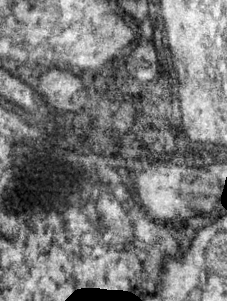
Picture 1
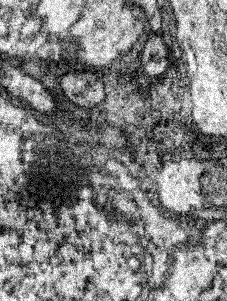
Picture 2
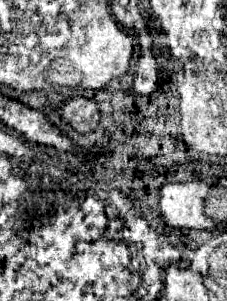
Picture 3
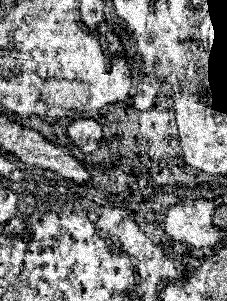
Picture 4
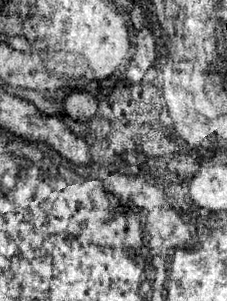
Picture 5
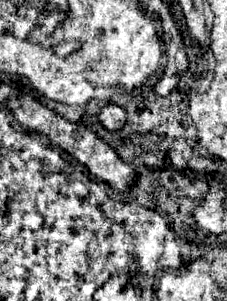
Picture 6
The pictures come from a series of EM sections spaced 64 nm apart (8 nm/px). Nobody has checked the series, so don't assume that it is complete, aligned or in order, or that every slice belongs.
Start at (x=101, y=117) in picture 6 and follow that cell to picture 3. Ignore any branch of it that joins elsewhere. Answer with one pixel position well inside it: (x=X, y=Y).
(x=84, y=114)

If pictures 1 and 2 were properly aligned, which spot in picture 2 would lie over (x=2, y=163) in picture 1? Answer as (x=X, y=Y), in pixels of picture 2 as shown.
(x=12, y=159)

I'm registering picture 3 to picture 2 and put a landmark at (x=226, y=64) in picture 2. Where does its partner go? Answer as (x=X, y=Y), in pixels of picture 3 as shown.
(x=213, y=81)

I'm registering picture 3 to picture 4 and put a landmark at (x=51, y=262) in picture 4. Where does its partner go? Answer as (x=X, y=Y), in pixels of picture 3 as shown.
(x=52, y=242)

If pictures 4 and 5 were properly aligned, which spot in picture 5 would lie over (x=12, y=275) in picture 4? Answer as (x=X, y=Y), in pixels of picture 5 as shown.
(x=27, y=235)

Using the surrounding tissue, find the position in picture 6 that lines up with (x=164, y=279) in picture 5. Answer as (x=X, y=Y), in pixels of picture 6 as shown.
(x=155, y=299)

